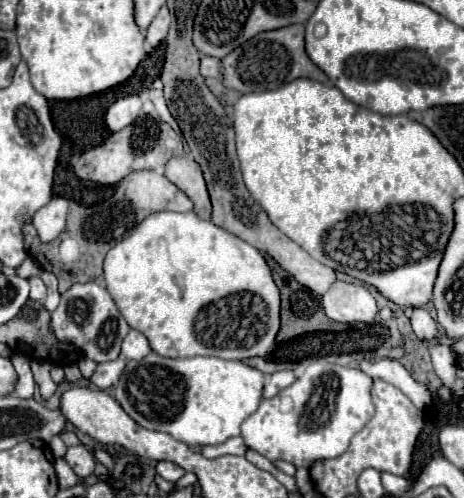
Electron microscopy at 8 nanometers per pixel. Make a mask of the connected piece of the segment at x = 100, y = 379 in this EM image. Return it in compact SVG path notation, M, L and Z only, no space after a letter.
M121 358L111 360L111 362L103 362L103 364L97 366L91 382L93 382L97 388L107 390L107 388L111 388L111 386L119 380L119 376L123 374L123 368L125 368L125 360L121 360Z

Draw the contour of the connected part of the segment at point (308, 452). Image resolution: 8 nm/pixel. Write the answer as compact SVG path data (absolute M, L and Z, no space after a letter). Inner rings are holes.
M317 360L289 388L259 404L257 412L241 424L243 440L247 448L265 458L285 460L297 468L309 468L315 460L337 458L375 414L371 386L373 378L363 370Z

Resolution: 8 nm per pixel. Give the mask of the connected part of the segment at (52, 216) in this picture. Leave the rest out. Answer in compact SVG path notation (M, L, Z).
M55 196L55 198L51 198L49 204L45 204L43 208L39 208L33 214L31 224L35 226L41 242L51 242L51 240L55 240L65 230L67 206L69 206L67 198Z

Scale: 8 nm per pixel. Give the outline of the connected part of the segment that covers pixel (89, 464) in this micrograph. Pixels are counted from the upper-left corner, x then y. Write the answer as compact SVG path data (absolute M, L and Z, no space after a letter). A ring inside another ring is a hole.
M77 444L77 446L67 448L65 460L67 460L67 464L75 470L75 474L77 474L77 476L85 478L85 476L93 474L95 458L93 458L93 454L91 454L83 444Z

